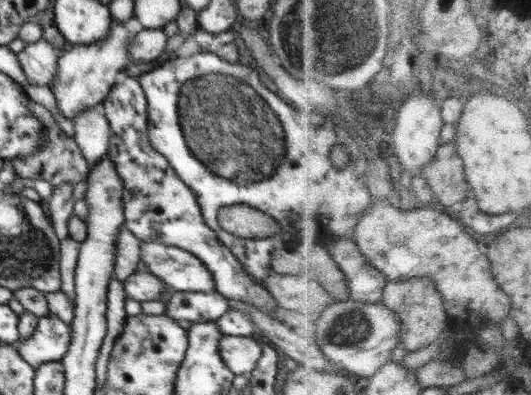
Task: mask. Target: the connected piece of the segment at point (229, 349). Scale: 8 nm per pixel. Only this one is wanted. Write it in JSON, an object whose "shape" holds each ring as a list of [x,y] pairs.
{"shape":[[[224,336],[220,338],[219,352],[230,371],[247,375],[256,367],[262,355],[262,342],[255,337]]]}

